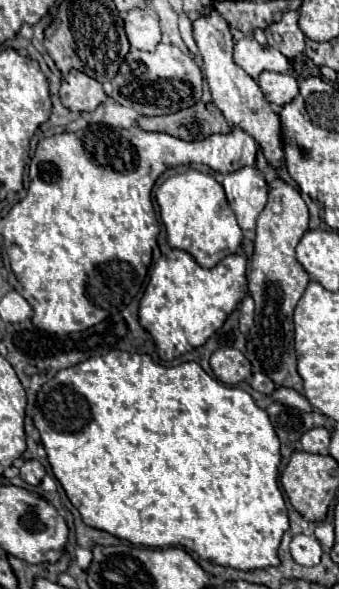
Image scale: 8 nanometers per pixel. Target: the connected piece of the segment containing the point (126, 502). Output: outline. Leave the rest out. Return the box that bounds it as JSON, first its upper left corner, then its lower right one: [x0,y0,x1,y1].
[34,349,288,571]

